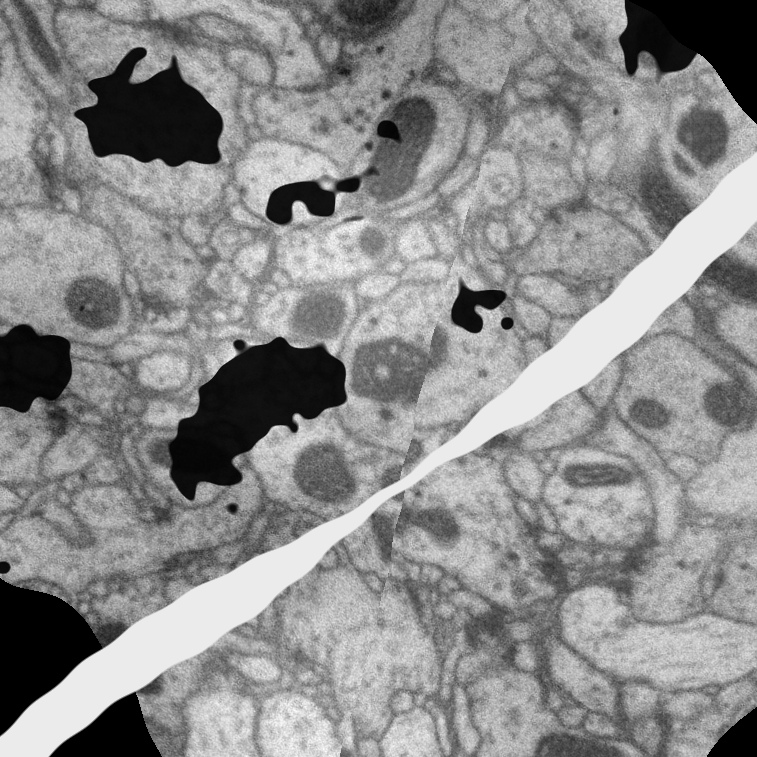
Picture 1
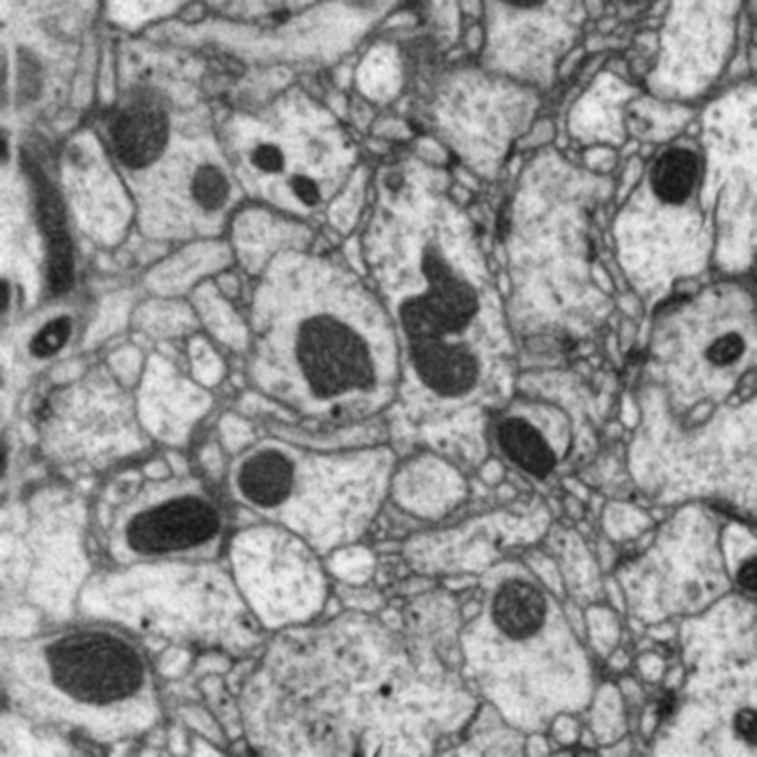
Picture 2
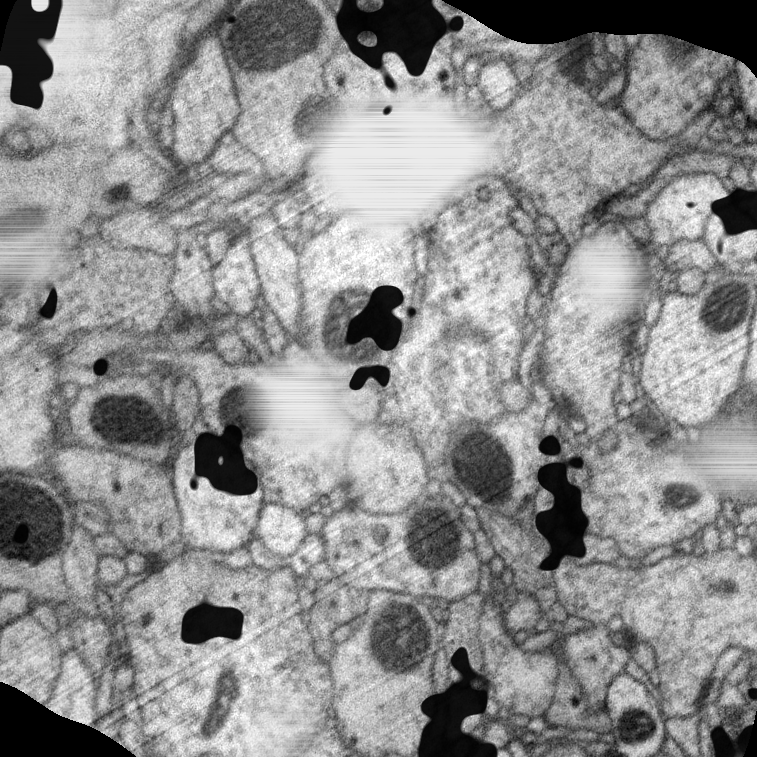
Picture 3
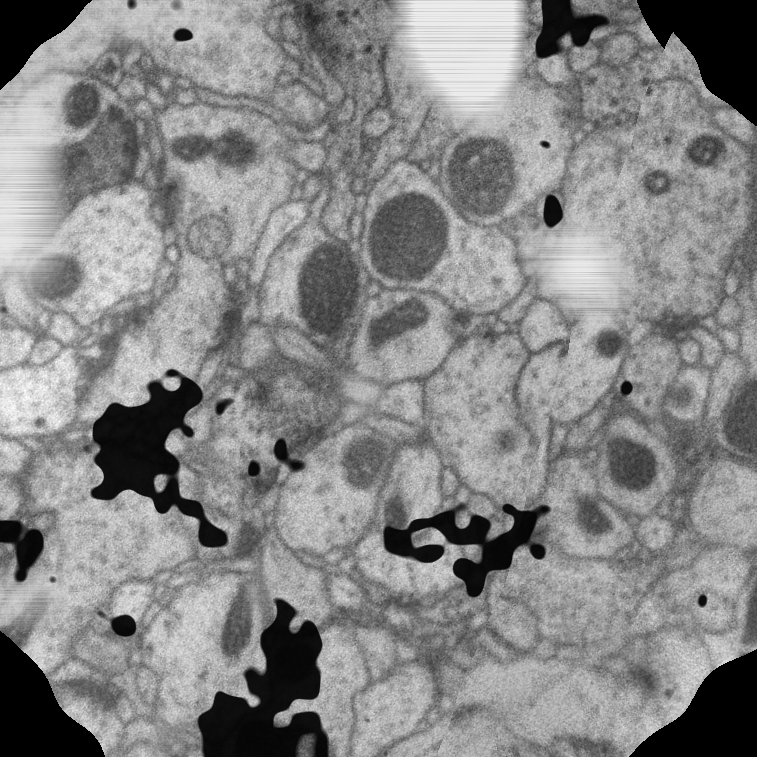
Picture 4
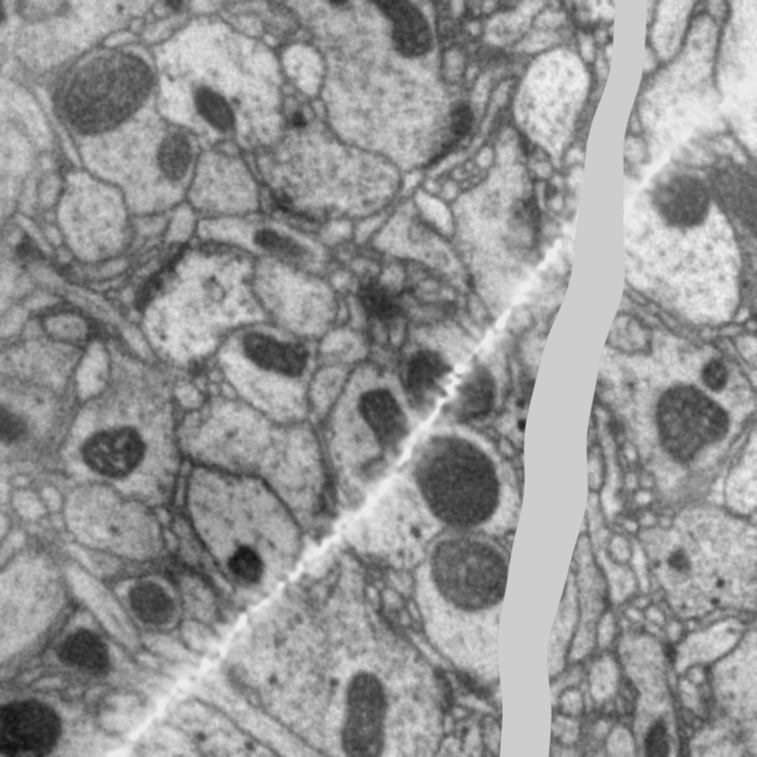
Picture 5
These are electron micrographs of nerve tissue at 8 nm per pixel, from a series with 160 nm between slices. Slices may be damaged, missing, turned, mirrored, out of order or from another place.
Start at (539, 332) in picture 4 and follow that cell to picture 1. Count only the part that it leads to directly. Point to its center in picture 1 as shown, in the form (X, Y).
(249, 262)

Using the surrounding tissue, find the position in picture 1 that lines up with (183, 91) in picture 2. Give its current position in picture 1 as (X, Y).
(742, 466)

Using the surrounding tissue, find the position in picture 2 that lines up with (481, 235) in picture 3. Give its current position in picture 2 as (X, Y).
(408, 218)

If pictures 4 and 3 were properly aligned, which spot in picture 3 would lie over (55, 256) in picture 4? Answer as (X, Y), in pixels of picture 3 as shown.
(723, 336)

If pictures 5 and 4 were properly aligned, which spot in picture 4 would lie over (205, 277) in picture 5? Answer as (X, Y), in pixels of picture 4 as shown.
(369, 572)

